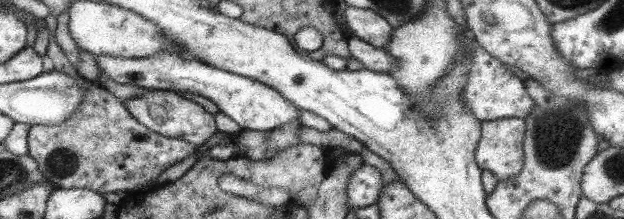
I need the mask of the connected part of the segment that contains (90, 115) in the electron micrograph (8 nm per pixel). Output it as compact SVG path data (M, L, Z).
M54 34L48 35L45 54L52 60L53 67L71 76L83 92L82 102L70 118L56 126L30 125L27 132L27 155L37 162L45 180L54 188L87 188L100 194L137 190L149 181L157 179L159 174L164 173L175 162L180 162L196 152L198 144L190 144L179 138L168 138L156 134L156 131L148 130L148 127L138 122L128 112L123 100L116 98L107 88L90 84L90 81L78 76L72 63L58 47Z

